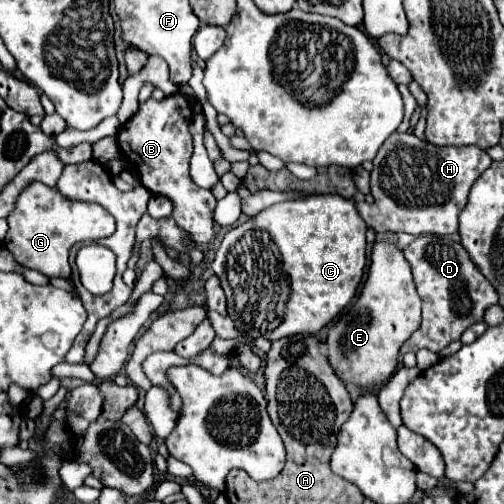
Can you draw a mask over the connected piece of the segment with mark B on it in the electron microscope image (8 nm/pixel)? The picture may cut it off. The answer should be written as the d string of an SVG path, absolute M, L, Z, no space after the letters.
M179 92L162 100L147 100L121 125L117 143L129 167L139 175L141 185L153 195L163 195L173 203L171 217L177 225L187 229L191 237L195 237L195 243L207 243L213 237L215 197L209 189L197 187L189 177L189 157L193 153L193 137L189 131L189 123L193 121L191 109L189 99Z

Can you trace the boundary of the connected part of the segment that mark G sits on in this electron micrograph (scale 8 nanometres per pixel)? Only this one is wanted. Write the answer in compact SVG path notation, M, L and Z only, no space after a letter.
M29 185L15 205L15 211L7 217L9 231L5 243L11 241L11 253L15 261L27 269L37 269L47 277L69 279L69 249L79 241L93 241L109 237L115 231L115 219L101 205L67 201L57 189L47 185Z

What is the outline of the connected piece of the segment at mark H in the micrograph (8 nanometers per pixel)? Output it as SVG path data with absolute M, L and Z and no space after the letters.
M395 131L387 137L385 145L373 159L375 167L371 171L371 195L375 197L373 205L377 213L371 213L371 203L366 201L356 203L357 211L377 233L405 231L411 235L453 235L457 233L457 217L467 203L471 185L491 165L491 161L493 159L487 155L487 151L479 147L435 147L415 135Z

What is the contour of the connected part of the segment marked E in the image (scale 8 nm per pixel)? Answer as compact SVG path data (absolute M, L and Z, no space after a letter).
M377 241L373 245L367 281L353 305L353 313L355 315L343 315L335 327L329 329L329 361L347 383L357 387L383 385L397 369L401 345L421 325L421 299L415 291L409 263L403 251L391 241Z

